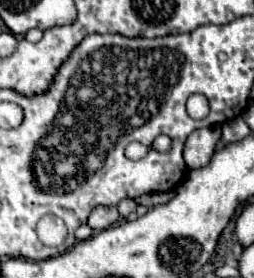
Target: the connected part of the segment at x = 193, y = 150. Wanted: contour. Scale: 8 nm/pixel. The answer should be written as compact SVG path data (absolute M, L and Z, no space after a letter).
M218 125L196 129L186 139L186 145L184 145L184 161L186 161L188 169L204 167L210 161L218 143L220 143L220 127Z

